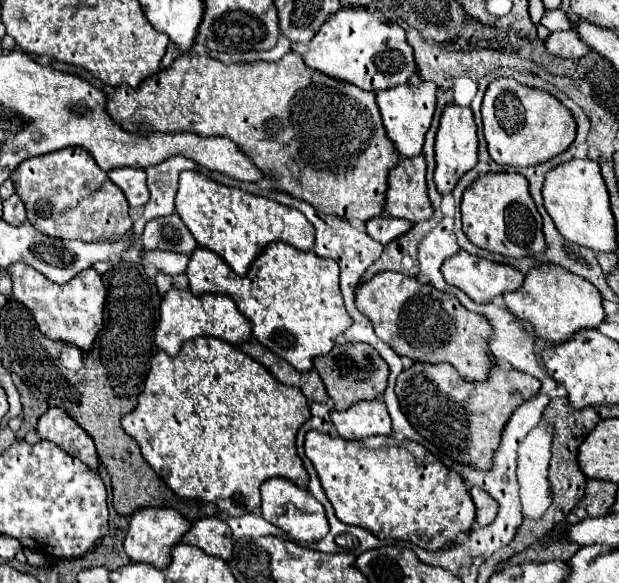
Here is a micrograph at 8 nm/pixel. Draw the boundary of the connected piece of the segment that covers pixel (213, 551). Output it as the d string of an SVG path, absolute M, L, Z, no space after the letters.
M218 516L196 520L192 524L192 528L184 534L182 542L196 546L196 548L204 550L206 554L222 558L226 562L232 556L232 530Z

